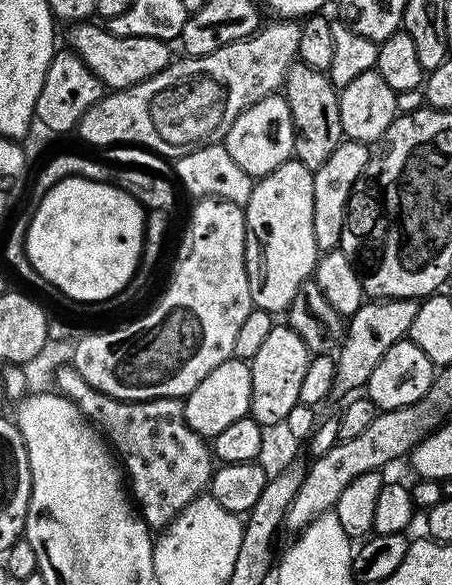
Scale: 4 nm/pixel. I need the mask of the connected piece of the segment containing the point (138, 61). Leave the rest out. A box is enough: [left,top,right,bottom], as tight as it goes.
[69,22,172,89]

